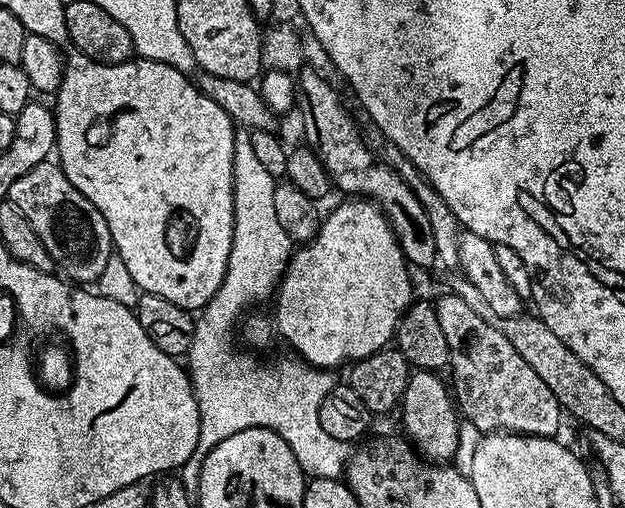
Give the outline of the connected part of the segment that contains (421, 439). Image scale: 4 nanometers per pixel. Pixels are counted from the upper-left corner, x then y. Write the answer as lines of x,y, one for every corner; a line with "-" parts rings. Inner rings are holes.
413,370
408,377
406,385
406,393
402,400
402,411
404,407
404,431
413,447
420,452
423,458
429,461
448,461
455,456
458,449
458,429
462,422
461,416
458,414
458,408
454,402
453,392
450,390
449,384
440,380
441,376
434,371

